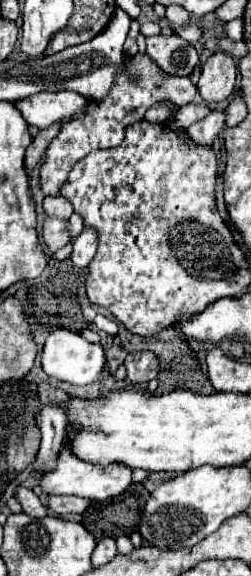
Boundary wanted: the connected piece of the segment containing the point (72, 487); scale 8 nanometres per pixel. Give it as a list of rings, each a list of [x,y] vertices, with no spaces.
[[[66,445],[60,451],[56,469],[40,477],[40,487],[48,495],[78,495],[78,497],[88,497],[92,501],[112,499],[112,497],[124,493],[130,487],[130,483],[132,483],[132,469],[130,467],[124,467],[120,463],[112,463],[108,467],[86,463],[86,461],[78,459],[74,453],[70,453],[70,449]]]

